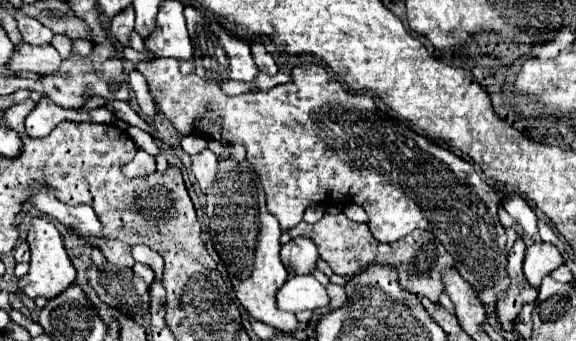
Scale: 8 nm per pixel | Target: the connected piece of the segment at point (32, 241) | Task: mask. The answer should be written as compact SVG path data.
M35 216L31 218L29 224L29 232L27 232L27 244L31 250L31 262L29 262L29 272L27 276L23 276L19 280L19 286L23 288L23 292L31 298L37 296L45 296L47 300L55 298L61 290L65 290L69 284L75 282L75 268L67 256L65 244L63 244L63 236L61 232L55 228L53 222L49 222L47 218Z

